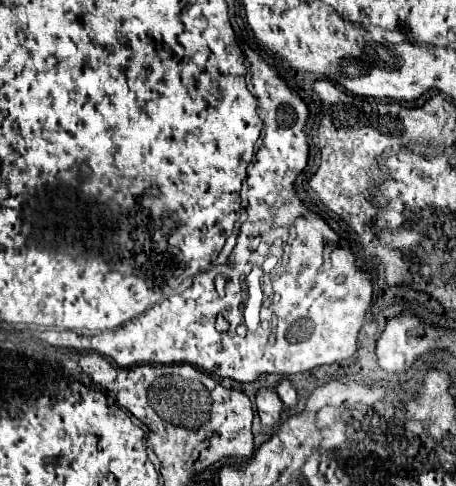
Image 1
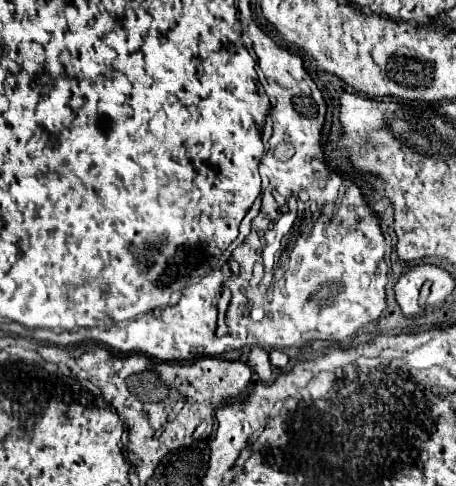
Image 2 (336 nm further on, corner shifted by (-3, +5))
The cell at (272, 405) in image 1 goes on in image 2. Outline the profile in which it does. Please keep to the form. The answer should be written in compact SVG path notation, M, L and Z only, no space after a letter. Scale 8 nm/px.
M252 347L250 355L248 355L248 365L258 373L258 377L262 381L270 379L272 367L270 367L270 359L268 359L268 351L264 351L260 347Z

